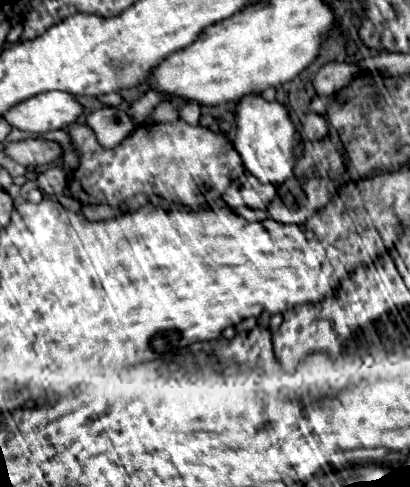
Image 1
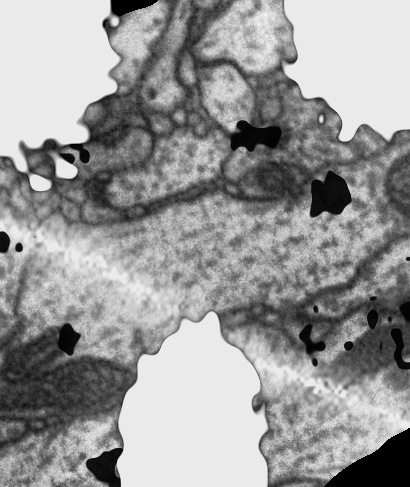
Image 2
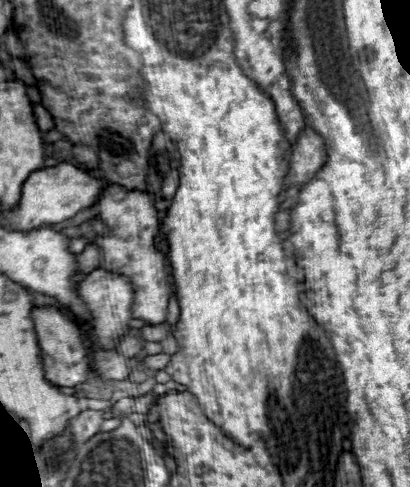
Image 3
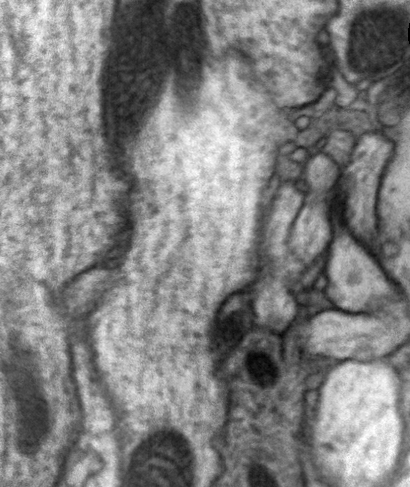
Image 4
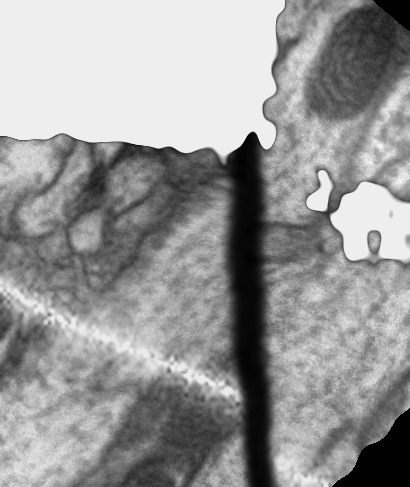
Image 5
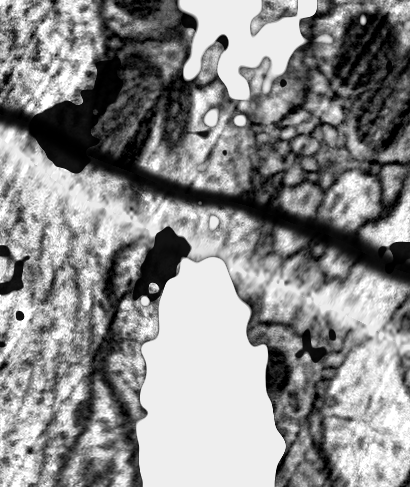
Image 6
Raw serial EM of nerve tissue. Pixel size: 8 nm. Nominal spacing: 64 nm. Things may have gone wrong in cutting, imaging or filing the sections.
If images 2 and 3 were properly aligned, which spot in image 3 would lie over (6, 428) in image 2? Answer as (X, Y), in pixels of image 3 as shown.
(349, 478)

